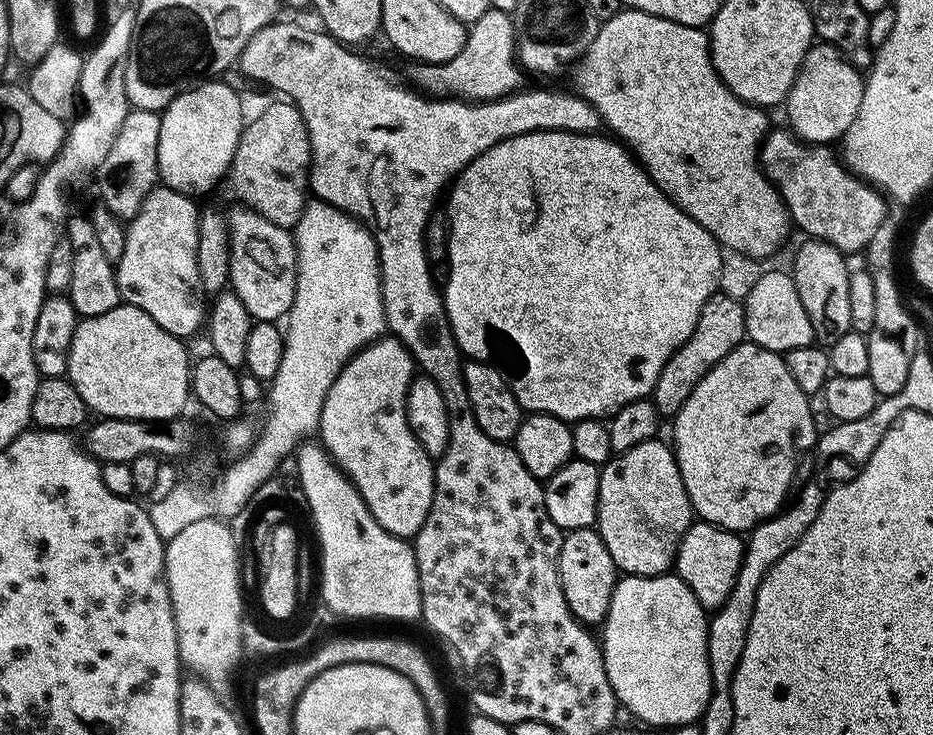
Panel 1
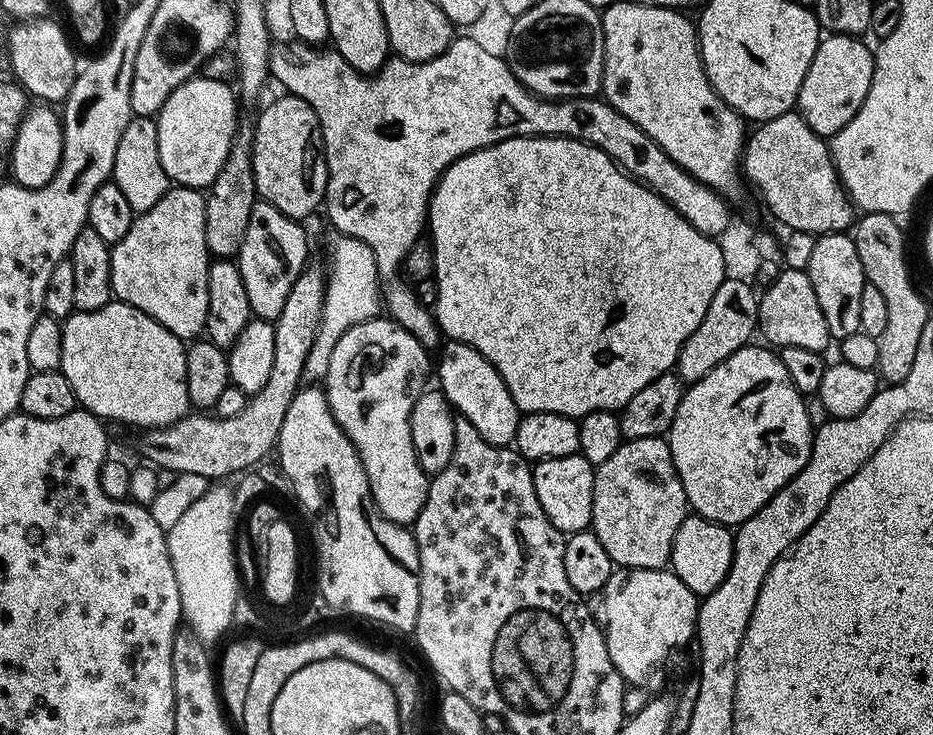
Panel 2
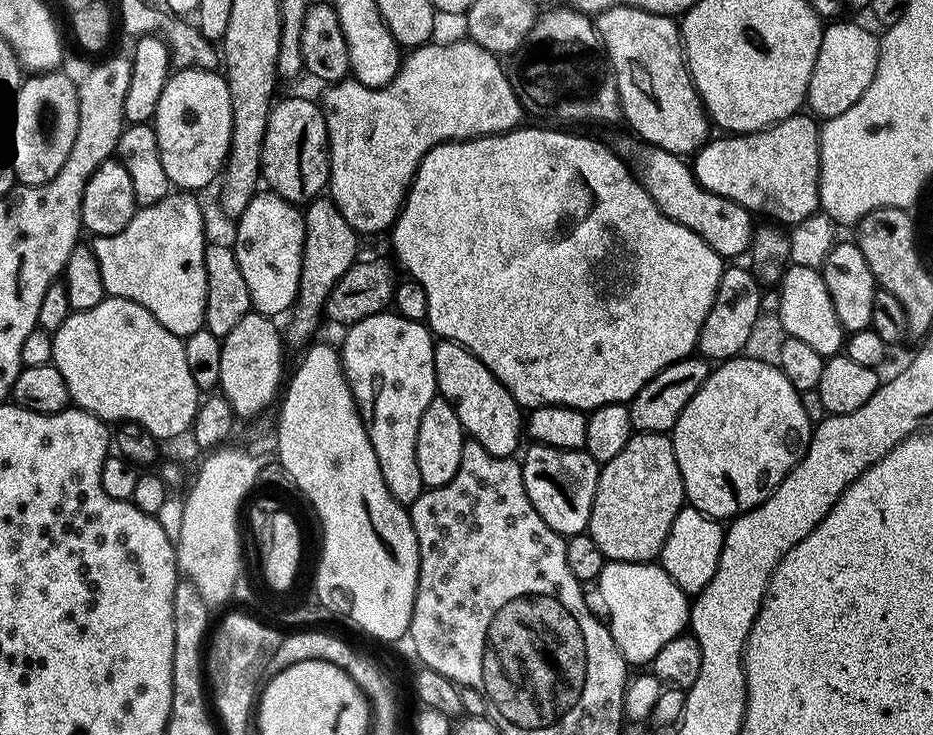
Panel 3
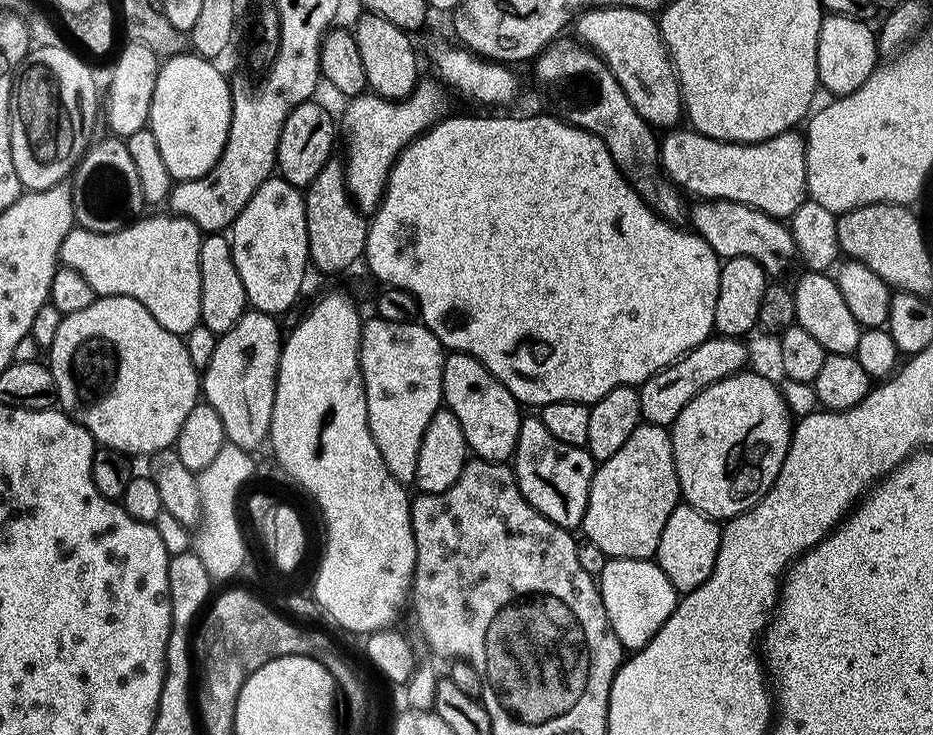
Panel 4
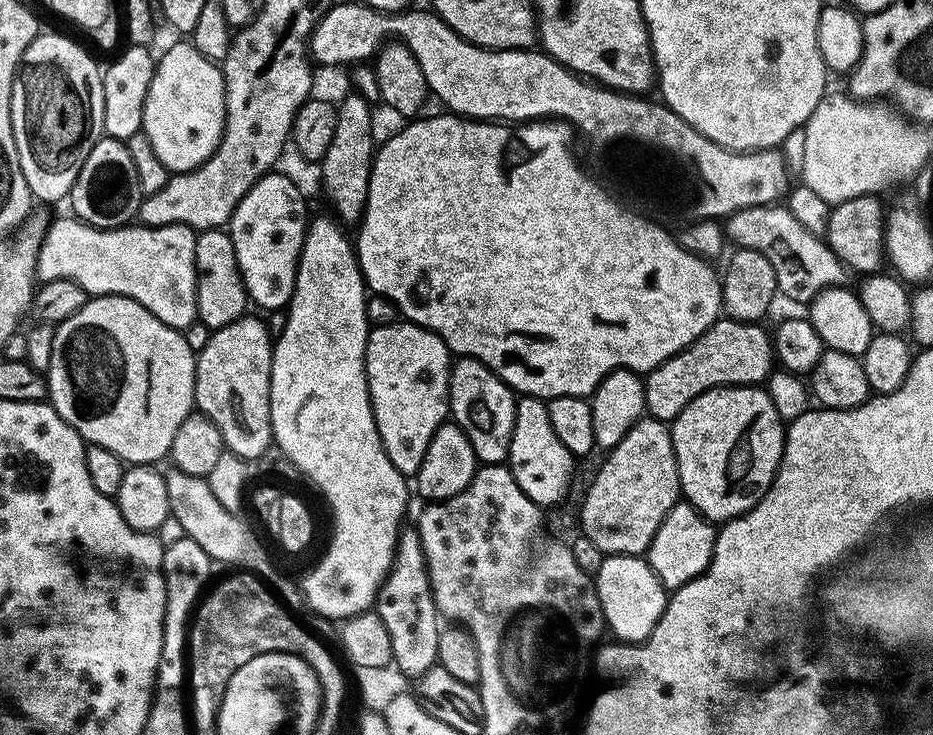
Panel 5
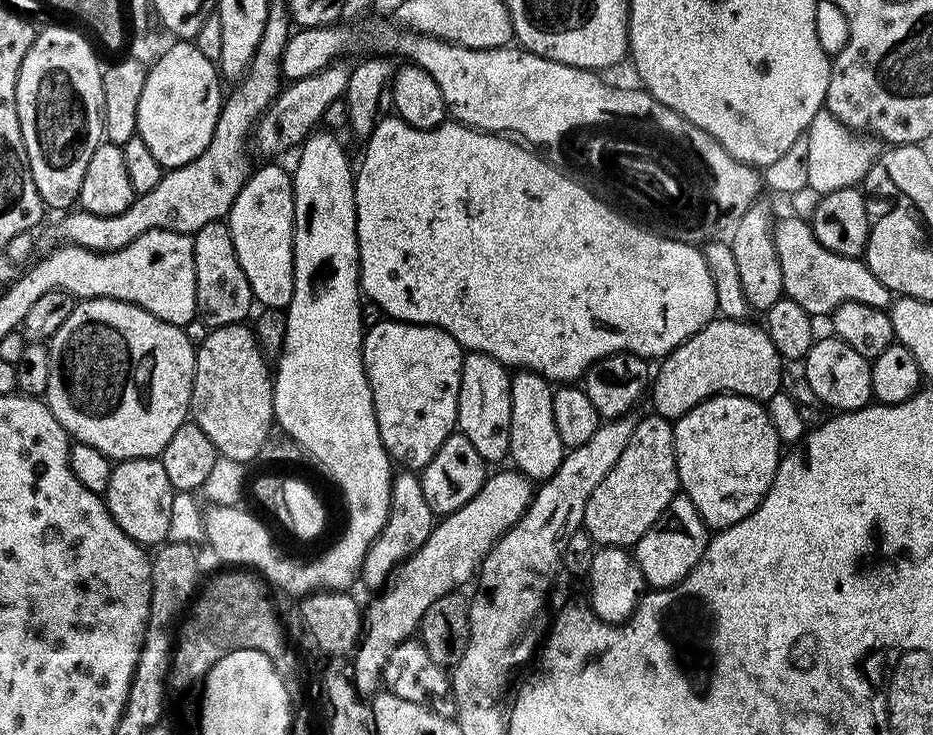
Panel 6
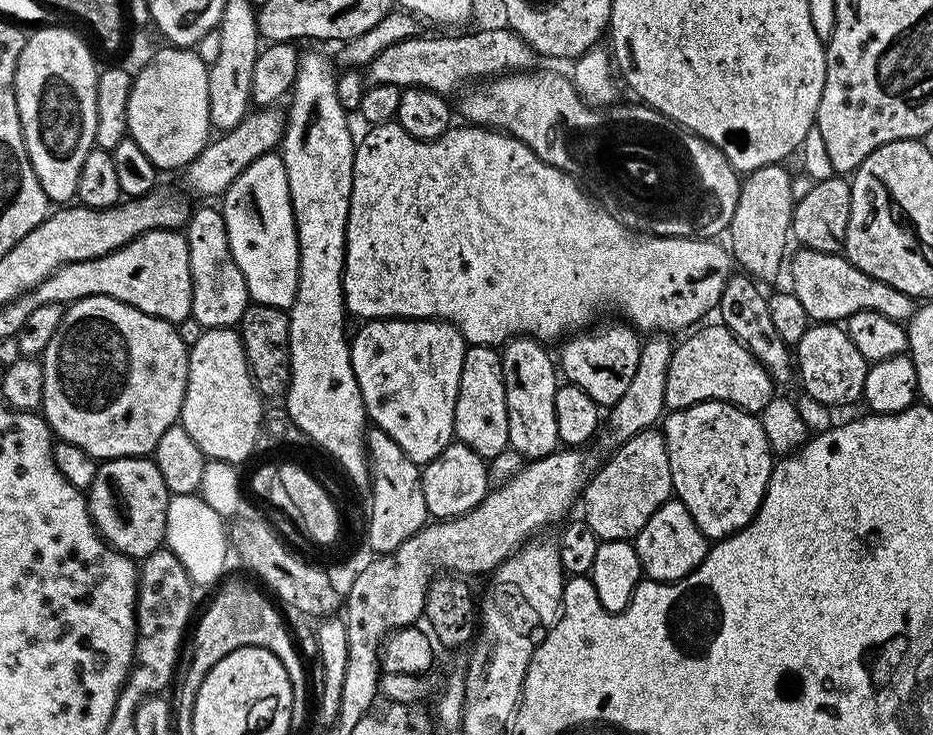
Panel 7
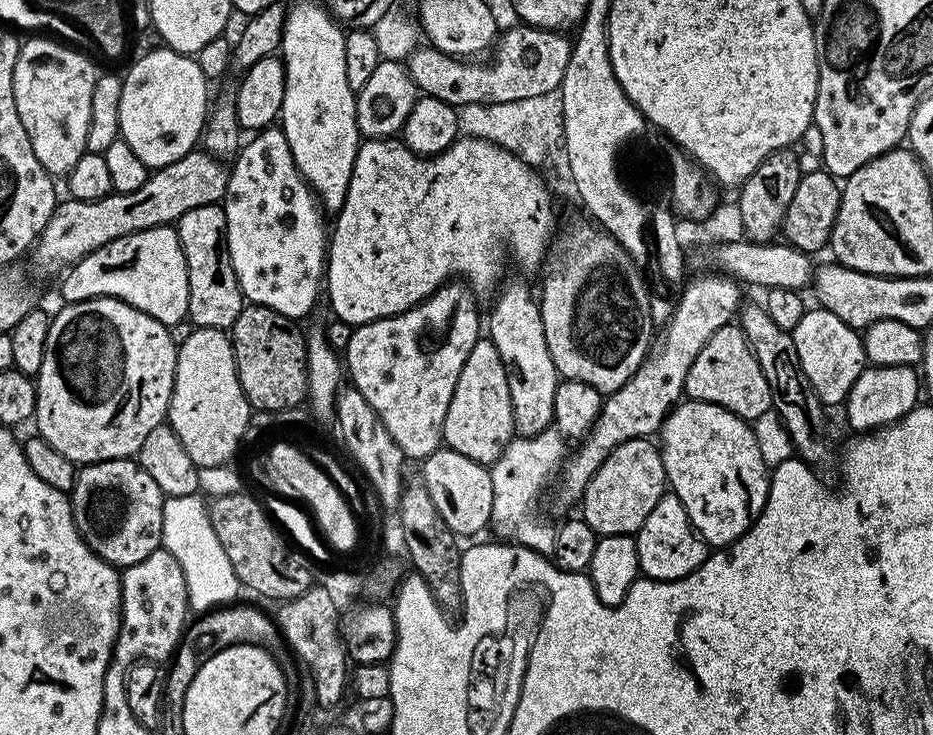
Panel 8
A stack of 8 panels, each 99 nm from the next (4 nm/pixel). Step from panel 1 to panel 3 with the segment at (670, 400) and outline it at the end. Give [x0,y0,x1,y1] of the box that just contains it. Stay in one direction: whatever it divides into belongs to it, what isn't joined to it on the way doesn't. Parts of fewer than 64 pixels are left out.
[691,271,761,366]

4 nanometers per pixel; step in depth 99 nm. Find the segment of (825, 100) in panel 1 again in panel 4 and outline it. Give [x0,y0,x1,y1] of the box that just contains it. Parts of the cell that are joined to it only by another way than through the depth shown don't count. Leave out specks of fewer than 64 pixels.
[816,15,878,97]

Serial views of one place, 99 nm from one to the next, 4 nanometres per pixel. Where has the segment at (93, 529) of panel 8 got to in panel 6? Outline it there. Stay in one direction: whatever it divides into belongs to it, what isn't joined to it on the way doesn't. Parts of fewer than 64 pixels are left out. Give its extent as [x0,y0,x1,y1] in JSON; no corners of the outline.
[102,458,174,546]

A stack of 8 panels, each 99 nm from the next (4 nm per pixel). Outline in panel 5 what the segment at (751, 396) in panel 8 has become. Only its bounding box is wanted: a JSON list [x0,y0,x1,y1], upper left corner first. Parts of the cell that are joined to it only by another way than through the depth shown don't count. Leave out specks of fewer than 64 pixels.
[644,318,774,422]

